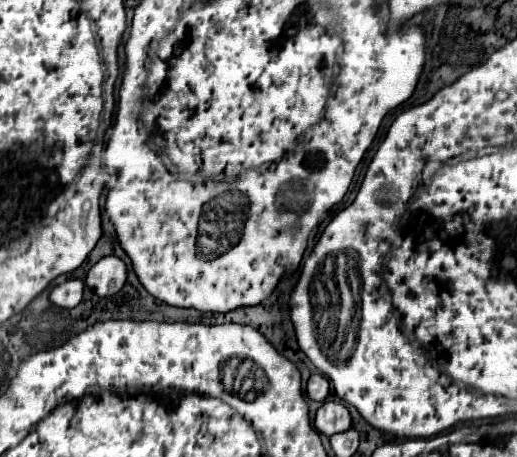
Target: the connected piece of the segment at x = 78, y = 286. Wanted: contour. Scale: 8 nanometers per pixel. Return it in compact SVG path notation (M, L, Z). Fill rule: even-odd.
M71 279L71 281L65 281L61 285L57 285L51 293L49 293L49 299L51 303L55 303L57 307L65 307L65 309L73 309L81 303L83 299L83 287L85 283L81 279Z

